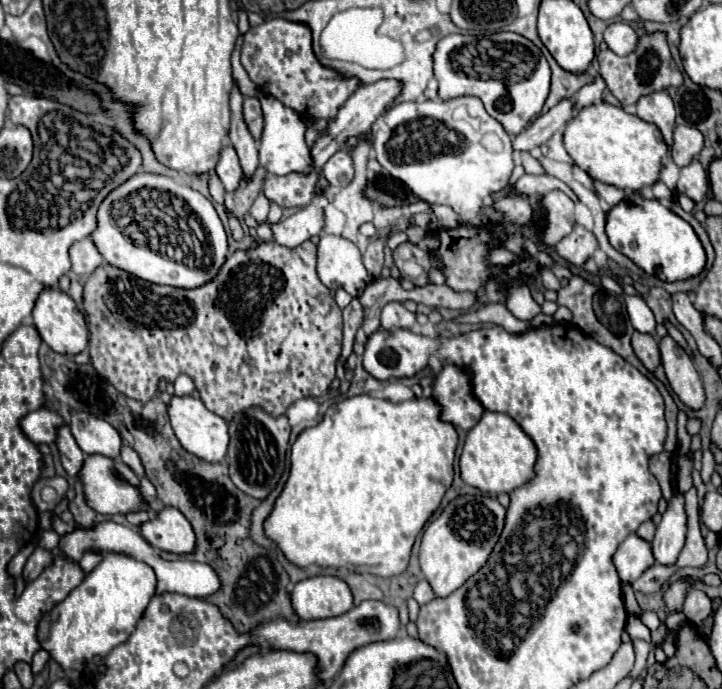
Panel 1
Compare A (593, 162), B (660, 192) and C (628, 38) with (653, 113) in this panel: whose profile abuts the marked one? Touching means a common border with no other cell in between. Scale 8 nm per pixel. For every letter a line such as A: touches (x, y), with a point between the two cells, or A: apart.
A: touches (655, 125)
B: apart
C: apart

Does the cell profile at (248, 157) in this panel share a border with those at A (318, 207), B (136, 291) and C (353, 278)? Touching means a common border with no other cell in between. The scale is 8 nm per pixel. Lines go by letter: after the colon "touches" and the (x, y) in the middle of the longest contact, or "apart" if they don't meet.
A: apart
B: apart
C: apart

